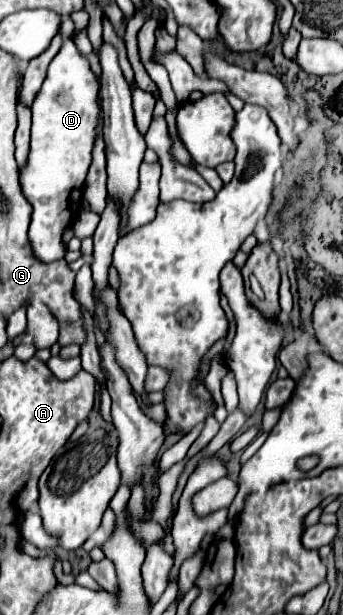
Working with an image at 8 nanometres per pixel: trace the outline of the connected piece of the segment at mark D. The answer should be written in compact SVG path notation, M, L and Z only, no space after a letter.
M65 39L61 51L49 65L47 79L31 105L33 125L29 155L25 167L19 169L19 183L25 199L31 203L29 243L41 263L65 257L63 233L79 213L87 169L91 165L91 149L97 127L97 77L89 61L77 51L71 39Z

